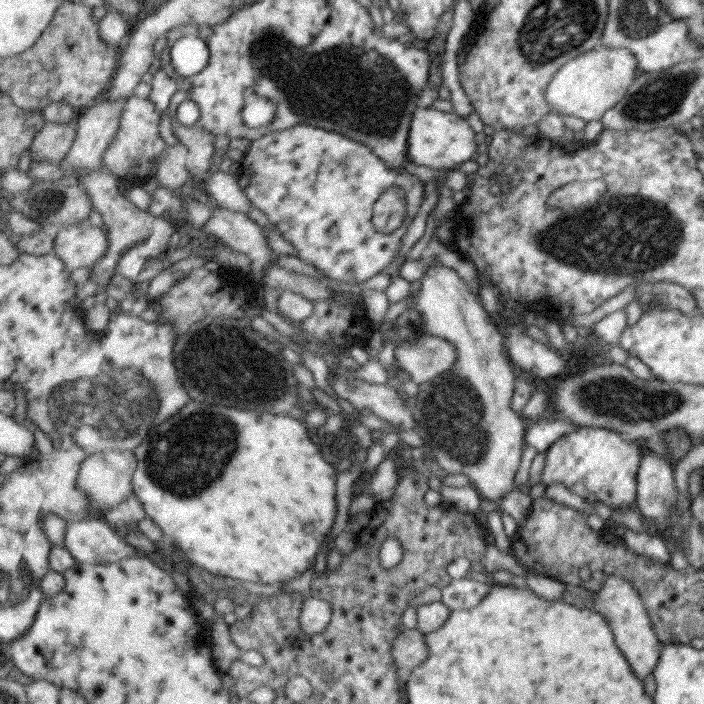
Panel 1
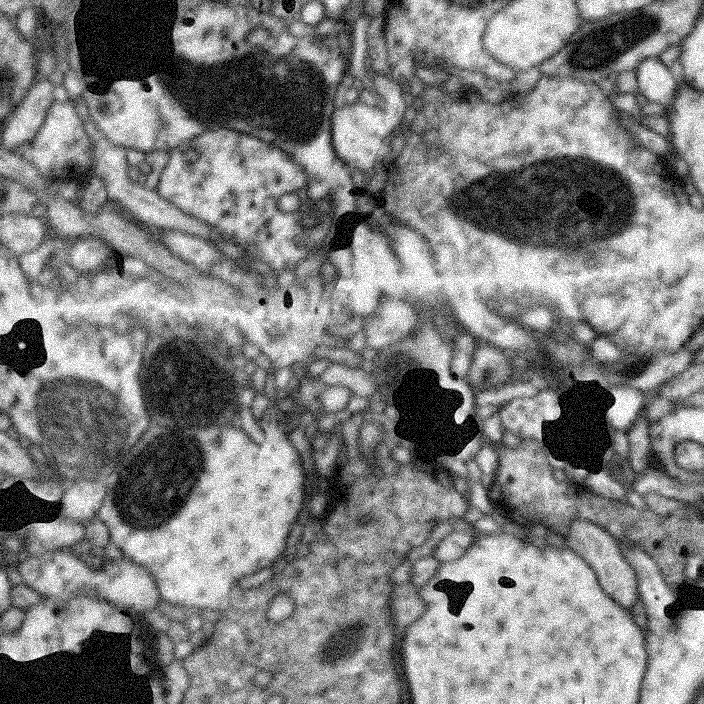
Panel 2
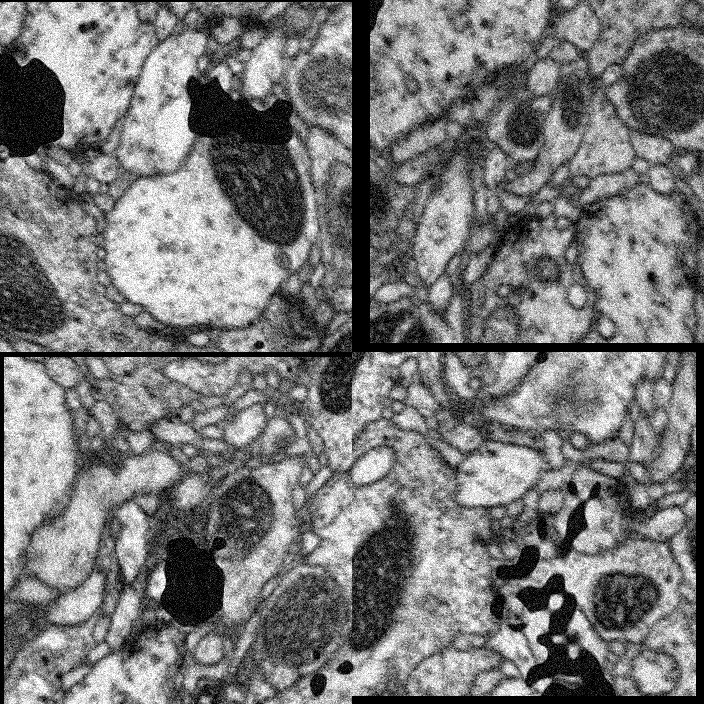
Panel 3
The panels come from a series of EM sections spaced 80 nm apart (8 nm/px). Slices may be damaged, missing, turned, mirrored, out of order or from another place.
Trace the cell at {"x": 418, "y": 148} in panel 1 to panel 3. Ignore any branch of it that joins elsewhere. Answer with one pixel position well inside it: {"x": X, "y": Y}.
{"x": 495, "y": 475}

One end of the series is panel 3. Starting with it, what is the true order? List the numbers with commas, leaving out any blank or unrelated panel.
3, 2, 1

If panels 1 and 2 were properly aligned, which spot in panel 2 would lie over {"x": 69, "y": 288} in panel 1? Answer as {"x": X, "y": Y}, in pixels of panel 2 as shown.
{"x": 21, "y": 278}

